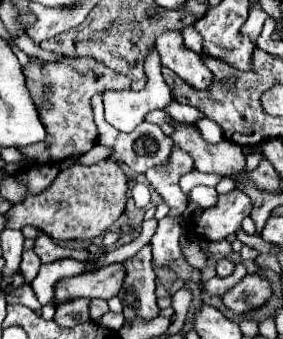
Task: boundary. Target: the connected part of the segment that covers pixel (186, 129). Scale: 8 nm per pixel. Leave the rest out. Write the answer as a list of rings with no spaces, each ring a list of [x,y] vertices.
[[[171,120],[173,134],[171,140],[181,150],[187,150],[195,160],[195,168],[201,172],[215,172],[219,176],[235,176],[243,172],[245,156],[243,148],[235,146],[235,142],[221,140],[219,144],[211,144],[201,136],[197,124],[185,124],[179,120]]]

